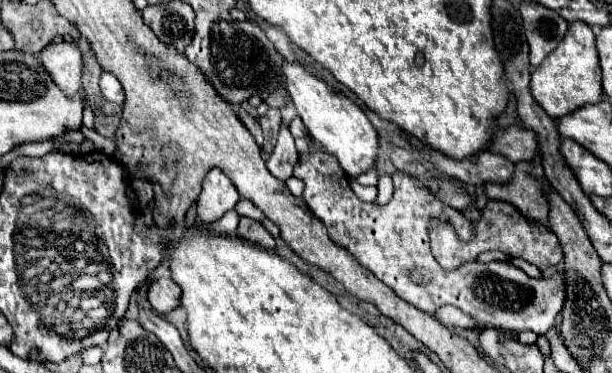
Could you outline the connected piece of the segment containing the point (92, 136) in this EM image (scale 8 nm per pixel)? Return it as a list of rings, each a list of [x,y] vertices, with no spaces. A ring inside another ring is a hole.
[[[82,125],[80,131],[87,139],[94,143],[96,150],[108,156],[113,156],[115,154],[116,144],[113,139],[105,138],[95,131],[90,131],[90,129],[84,127],[84,125]]]

